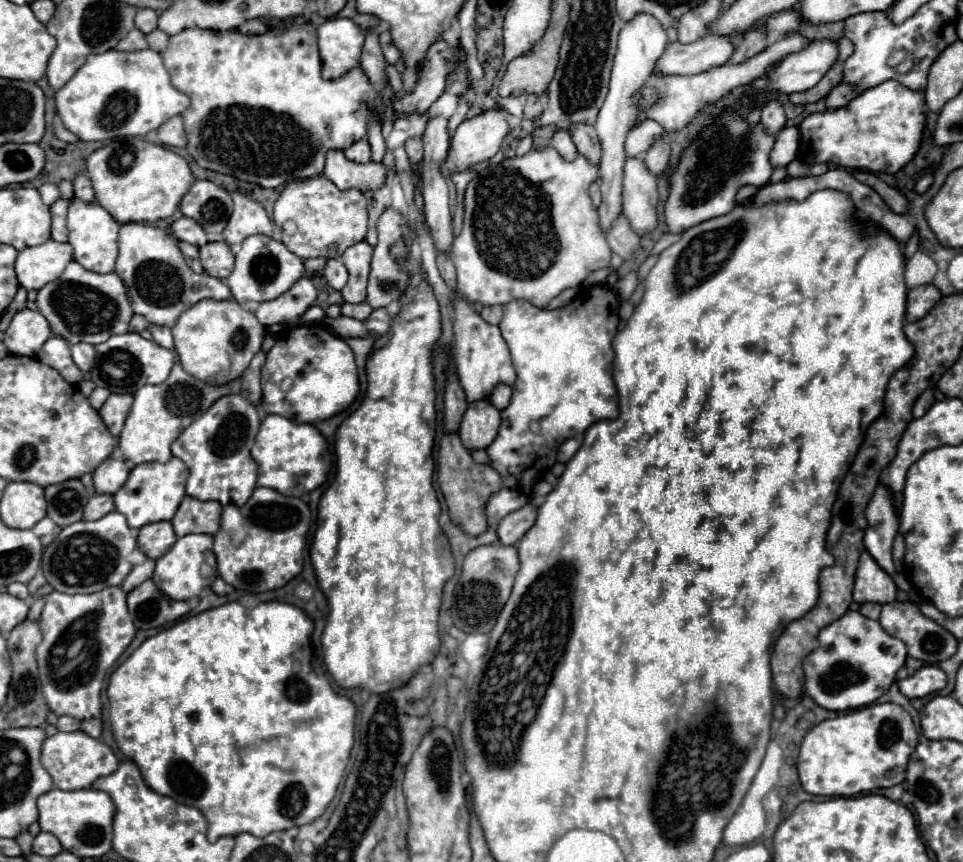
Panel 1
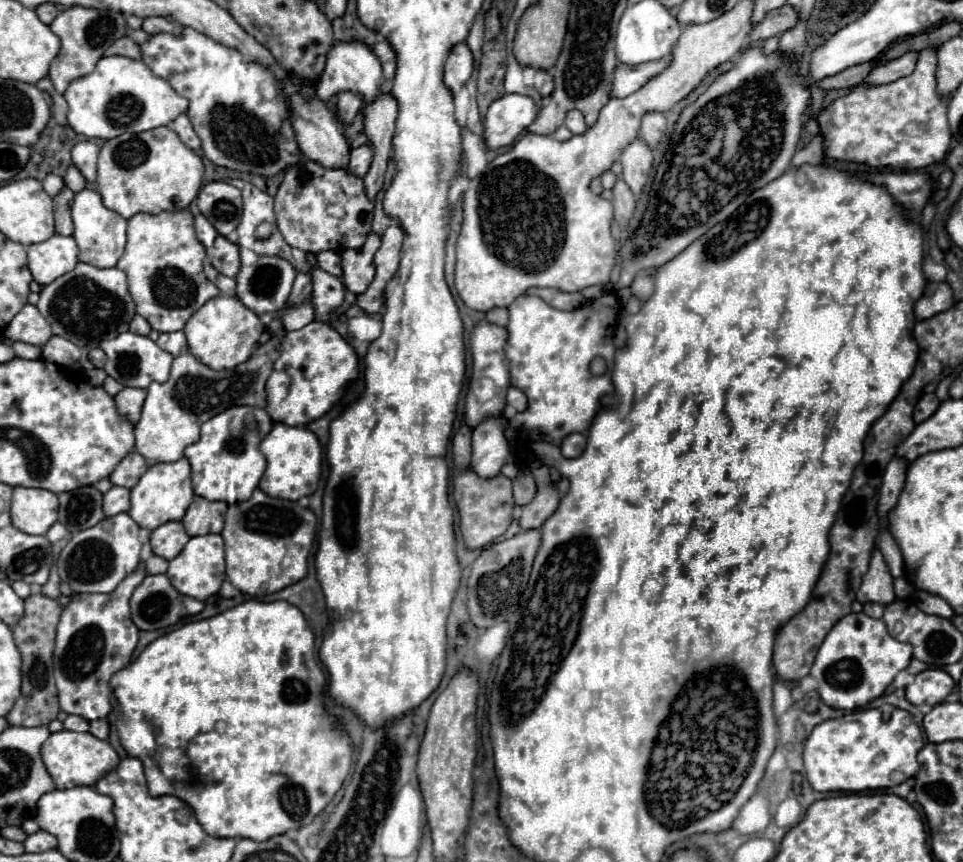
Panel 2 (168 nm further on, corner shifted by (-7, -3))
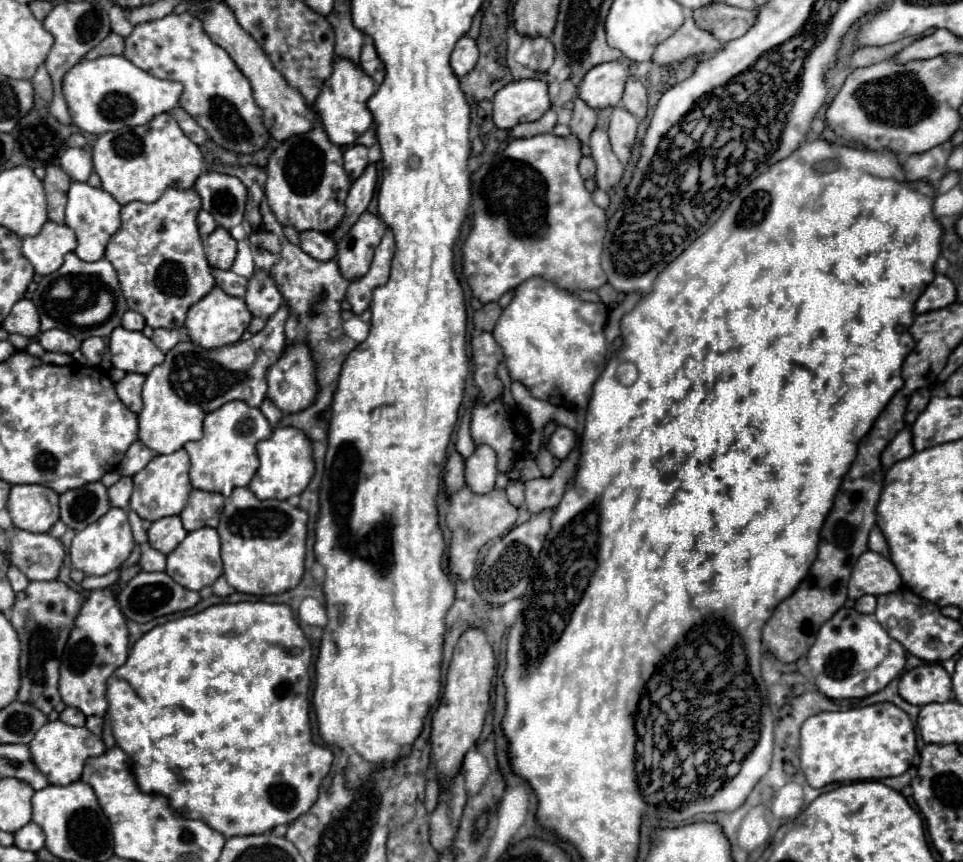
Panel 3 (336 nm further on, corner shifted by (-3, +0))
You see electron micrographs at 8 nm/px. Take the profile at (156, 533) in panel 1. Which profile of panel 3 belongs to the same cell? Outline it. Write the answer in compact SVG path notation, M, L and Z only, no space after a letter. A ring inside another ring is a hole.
M167 516L167 518L153 522L151 528L147 530L147 534L149 534L149 544L155 550L169 554L187 536L187 530L183 528L179 516Z

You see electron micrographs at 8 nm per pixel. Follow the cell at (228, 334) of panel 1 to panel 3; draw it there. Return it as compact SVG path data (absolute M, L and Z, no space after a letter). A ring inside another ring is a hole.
M215 286L203 300L199 300L189 308L185 328L189 330L189 336L191 340L195 340L195 344L203 348L219 348L223 344L237 342L247 330L249 322L251 322L251 312L247 310L245 300L229 296L219 286Z

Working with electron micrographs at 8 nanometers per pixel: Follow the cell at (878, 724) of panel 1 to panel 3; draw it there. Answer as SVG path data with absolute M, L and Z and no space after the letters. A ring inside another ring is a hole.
M891 702L843 712L819 712L809 716L801 726L801 770L813 788L823 788L833 782L883 780L899 776L913 764L915 752L913 722Z

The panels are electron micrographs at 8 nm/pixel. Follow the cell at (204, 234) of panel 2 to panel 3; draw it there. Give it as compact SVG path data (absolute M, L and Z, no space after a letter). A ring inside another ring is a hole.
M205 210L199 212L199 216L197 216L197 224L199 224L199 232L201 232L203 238L207 238L207 236L217 228L213 216L211 216L209 212L205 212Z

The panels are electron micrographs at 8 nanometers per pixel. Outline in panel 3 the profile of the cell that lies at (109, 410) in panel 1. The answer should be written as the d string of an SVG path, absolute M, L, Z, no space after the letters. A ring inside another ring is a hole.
M125 374L117 384L117 394L123 400L123 404L127 404L127 408L131 408L133 412L141 412L143 402L141 402L141 390L145 384L145 376L143 374Z

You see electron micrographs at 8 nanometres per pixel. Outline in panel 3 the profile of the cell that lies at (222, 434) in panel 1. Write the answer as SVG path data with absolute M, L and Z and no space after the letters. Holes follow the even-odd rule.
M241 400L223 404L219 410L209 412L203 422L203 438L199 442L187 442L183 448L191 458L191 484L193 488L219 492L229 496L233 488L247 486L255 468L259 468L259 458L255 456L255 444L267 440L273 428L259 408L251 408Z

